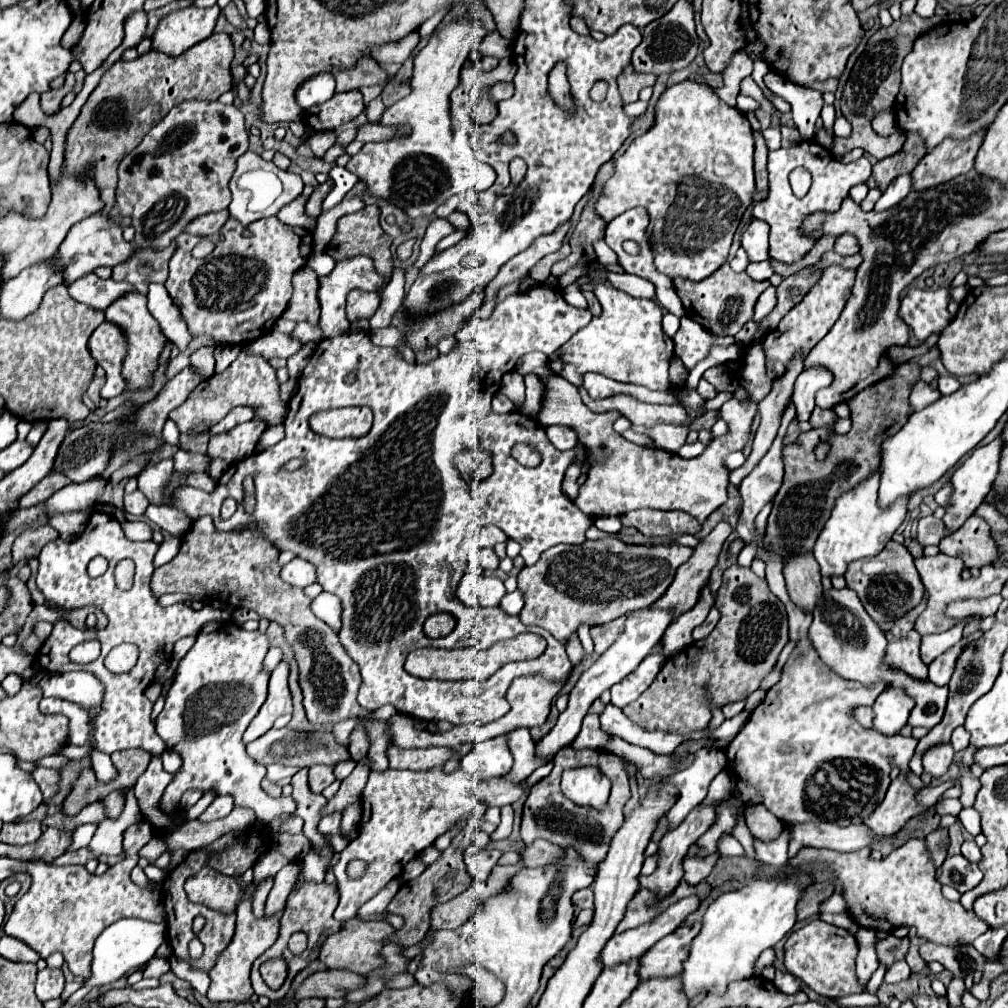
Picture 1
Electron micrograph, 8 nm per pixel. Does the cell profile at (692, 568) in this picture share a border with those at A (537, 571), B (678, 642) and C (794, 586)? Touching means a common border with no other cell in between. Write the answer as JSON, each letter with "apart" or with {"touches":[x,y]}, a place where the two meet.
{"A":{"touches":[674,577]},"B":{"touches":[696,603]},"C":"apart"}

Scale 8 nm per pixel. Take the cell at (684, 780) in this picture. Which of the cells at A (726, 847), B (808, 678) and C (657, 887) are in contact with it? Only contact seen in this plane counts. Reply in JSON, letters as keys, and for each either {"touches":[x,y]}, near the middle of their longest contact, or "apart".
{"A":"apart","B":{"touches":[726,757]},"C":{"touches":[683,820]}}

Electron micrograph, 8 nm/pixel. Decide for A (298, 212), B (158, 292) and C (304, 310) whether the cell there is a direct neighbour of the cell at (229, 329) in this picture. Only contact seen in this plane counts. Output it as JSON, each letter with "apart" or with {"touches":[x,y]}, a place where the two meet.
{"A":{"touches":[293,225]},"B":{"touches":[178,309]},"C":{"touches":[292,289]}}

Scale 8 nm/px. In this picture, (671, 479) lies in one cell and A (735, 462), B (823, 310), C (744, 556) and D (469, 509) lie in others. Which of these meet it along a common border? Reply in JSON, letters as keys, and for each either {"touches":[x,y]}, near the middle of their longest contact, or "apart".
{"A":{"touches":[724,457]},"B":{"touches":[762,346]},"C":"apart","D":{"touches":[582,511]}}

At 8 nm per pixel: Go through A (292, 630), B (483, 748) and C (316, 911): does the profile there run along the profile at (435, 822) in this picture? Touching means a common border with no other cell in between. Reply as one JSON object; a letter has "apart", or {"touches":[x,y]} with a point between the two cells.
{"A":{"touches":[378,771]},"B":{"touches":[479,778]},"C":{"touches":[337,906]}}

